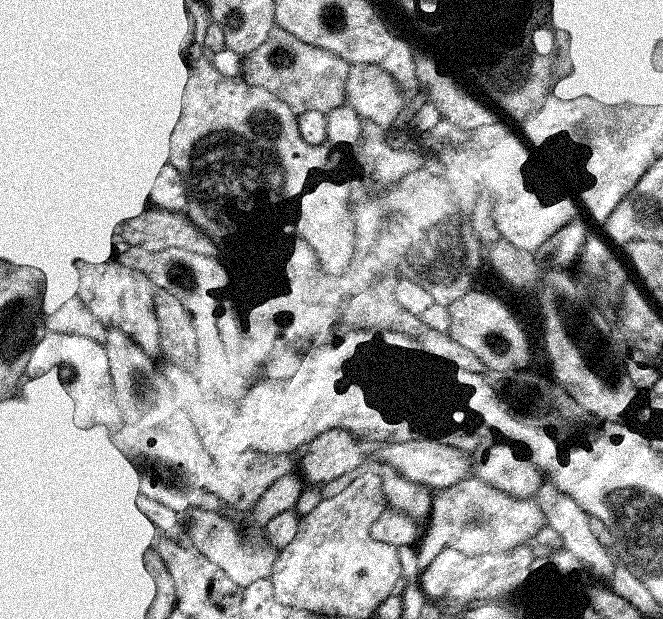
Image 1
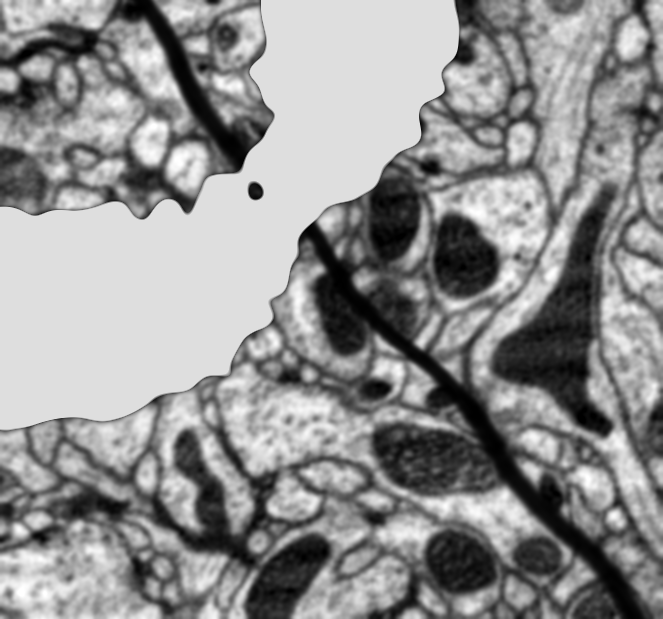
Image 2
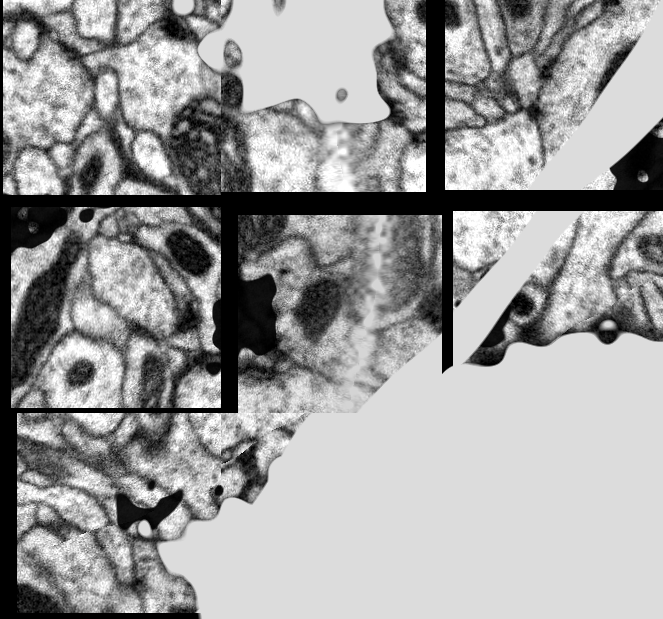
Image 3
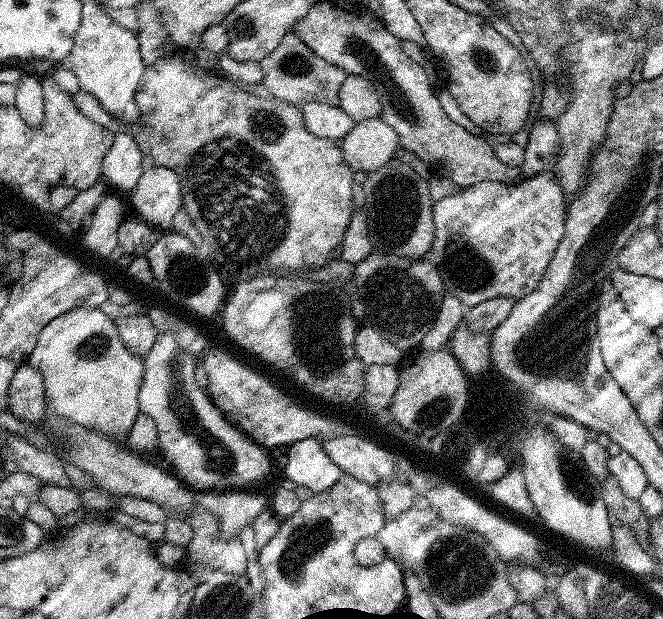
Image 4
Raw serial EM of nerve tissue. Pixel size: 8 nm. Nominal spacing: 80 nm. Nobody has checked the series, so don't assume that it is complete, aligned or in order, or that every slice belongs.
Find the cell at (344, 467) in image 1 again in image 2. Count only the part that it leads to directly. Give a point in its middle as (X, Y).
(291, 500)

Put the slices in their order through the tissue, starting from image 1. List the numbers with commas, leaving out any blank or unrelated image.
1, 3, 4, 2

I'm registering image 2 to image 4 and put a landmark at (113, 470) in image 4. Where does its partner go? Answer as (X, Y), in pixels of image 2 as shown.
(115, 490)

